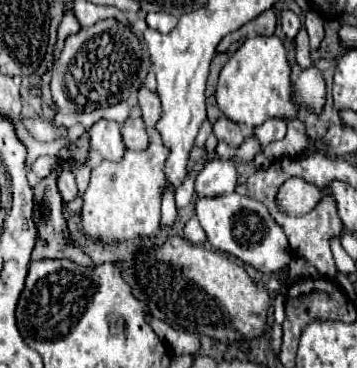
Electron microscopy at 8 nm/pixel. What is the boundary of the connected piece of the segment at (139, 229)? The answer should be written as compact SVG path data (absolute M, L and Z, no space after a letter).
M146 88L138 92L140 112L150 136L150 144L146 150L126 150L122 162L102 162L92 168L90 186L84 192L84 206L82 206L82 228L88 236L100 238L104 242L118 242L136 236L154 236L160 226L160 202L162 192L166 188L166 174L164 164L170 156L170 148L164 146L156 122L162 118L162 106L156 94Z

